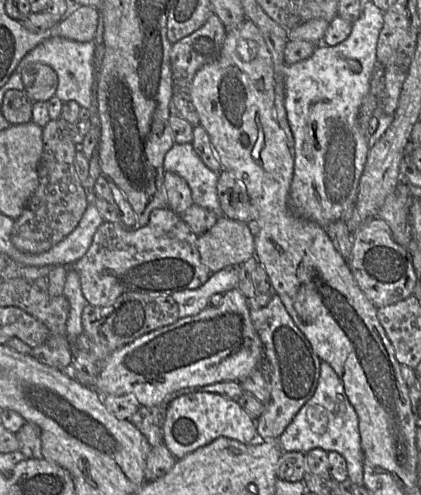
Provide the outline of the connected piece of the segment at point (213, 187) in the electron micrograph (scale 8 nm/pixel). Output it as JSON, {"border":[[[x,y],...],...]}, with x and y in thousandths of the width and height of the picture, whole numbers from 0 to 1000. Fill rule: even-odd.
{"border":[[[413,289],[390,319],[390,345],[430,356],[449,374],[458,410],[530,436],[515,394],[520,349],[494,339],[456,289]]]}

